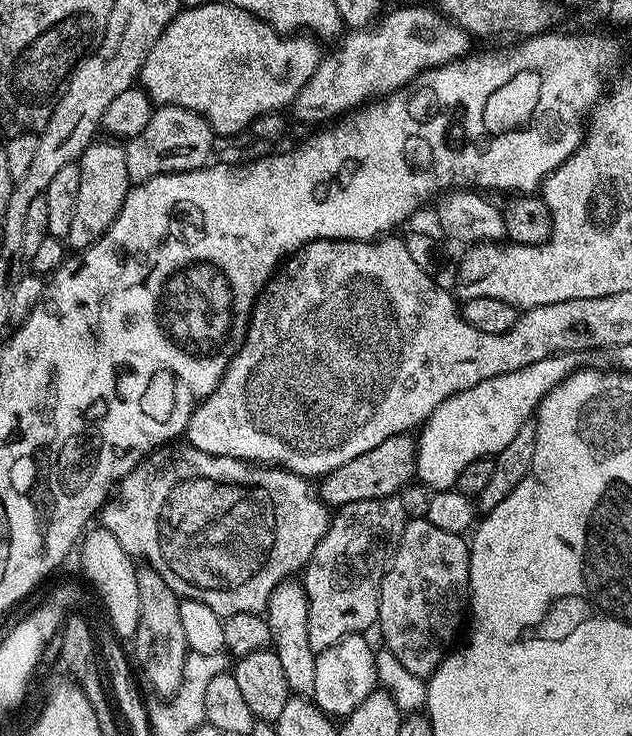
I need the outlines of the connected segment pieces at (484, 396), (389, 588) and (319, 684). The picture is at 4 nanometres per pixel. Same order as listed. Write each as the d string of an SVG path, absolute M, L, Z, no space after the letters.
M562 352L555 356L547 356L523 367L520 371L510 371L506 374L495 375L494 378L484 379L470 390L460 391L442 402L432 411L421 427L417 437L416 475L431 491L451 491L458 480L458 475L470 466L471 462L495 457L506 448L507 443L518 434L518 430L533 417L546 393L558 385L566 377L581 369L581 353Z
M420 516L420 518L413 517L409 519L408 524L404 528L403 538L400 540L400 544L393 556L392 563L389 564L387 572L384 573L382 590L380 591L379 598L379 618L377 620L377 629L380 628L380 634L385 642L383 644L385 649L394 654L394 658L397 658L410 674L414 674L415 677L420 679L427 679L432 675L433 670L440 665L441 661L449 653L451 649L450 644L453 642L458 628L462 622L462 618L466 616L469 604L469 550L470 546L468 542L463 541L464 538L461 535L450 534L448 531L442 530L441 527L434 526L433 523L427 520L427 517Z
M364 634L347 636L334 642L334 646L318 653L314 700L325 716L347 718L371 692L378 688L376 652L368 645L368 638Z

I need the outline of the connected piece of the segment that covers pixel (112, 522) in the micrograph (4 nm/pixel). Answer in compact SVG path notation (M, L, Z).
M169 442L162 448L157 448L149 456L139 460L119 482L113 491L107 504L103 505L98 512L98 520L103 528L110 530L118 542L127 550L129 556L143 562L147 567L153 568L158 574L162 574L162 582L174 590L174 594L183 600L197 600L210 606L214 614L221 618L234 614L263 613L268 607L270 598L276 593L277 588L285 580L295 577L308 563L308 559L314 554L314 546L322 542L330 523L330 509L320 499L317 489L312 488L305 477L297 472L290 472L287 468L269 466L267 464L251 464L249 460L235 460L229 456L218 454L206 454L187 442Z

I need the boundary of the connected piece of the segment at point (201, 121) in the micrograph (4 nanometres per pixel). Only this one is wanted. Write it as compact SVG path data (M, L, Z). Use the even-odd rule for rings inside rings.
M159 105L153 111L146 130L127 141L126 170L129 181L138 185L144 180L167 172L189 172L205 167L213 159L212 139L214 133L204 116L199 116L194 110L186 110L182 106Z

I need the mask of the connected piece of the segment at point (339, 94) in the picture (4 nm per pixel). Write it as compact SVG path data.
M433 7L396 8L388 17L386 16L375 26L349 31L347 33L349 36L341 42L340 49L330 53L329 56L327 53L321 59L318 70L304 83L296 100L290 105L290 112L308 124L317 123L316 125L319 125L341 114L347 114L373 98L383 98L389 92L396 92L399 88L404 88L415 76L421 76L423 72L429 72L431 68L453 64L460 57L469 55L470 37L467 30L452 23Z

